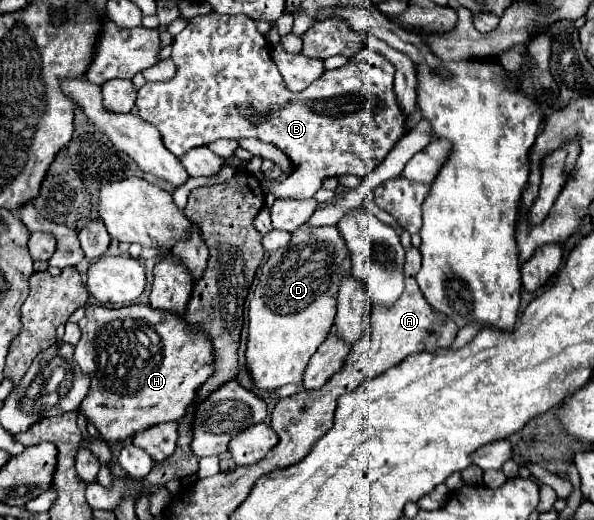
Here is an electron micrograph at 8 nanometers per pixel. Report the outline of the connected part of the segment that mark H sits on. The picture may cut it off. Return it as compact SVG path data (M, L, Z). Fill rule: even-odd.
M87 305L87 317L79 321L81 339L75 345L75 361L81 371L91 375L91 387L81 403L81 411L91 421L103 441L123 441L151 425L179 421L187 407L195 401L199 385L203 385L215 371L215 357L211 339L199 331L187 331L187 321L179 313L153 309L151 305L131 307L101 307Z

